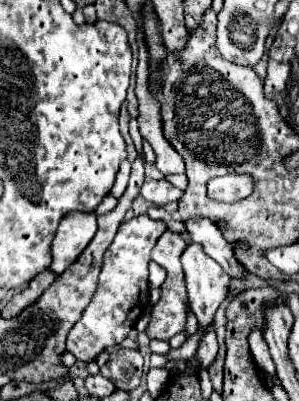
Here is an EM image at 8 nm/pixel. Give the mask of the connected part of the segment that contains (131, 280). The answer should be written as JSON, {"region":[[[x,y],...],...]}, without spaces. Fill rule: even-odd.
{"region":[[[146,213],[124,221],[116,233],[114,243],[108,247],[98,277],[96,293],[90,305],[84,309],[80,321],[70,329],[66,339],[66,349],[80,361],[96,359],[104,349],[122,343],[130,327],[146,311],[148,305],[148,263],[150,251],[158,237],[166,231],[162,221],[150,219]]]}

